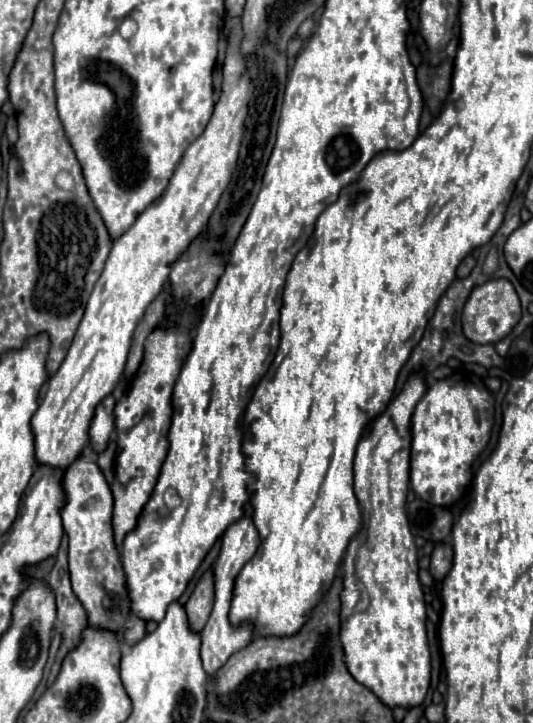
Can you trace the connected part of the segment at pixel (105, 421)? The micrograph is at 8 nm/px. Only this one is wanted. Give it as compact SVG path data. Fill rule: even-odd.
M106 396L96 408L96 414L90 426L90 436L92 436L92 442L96 444L96 452L104 448L104 444L108 442L114 430L114 406L116 406L114 396Z

